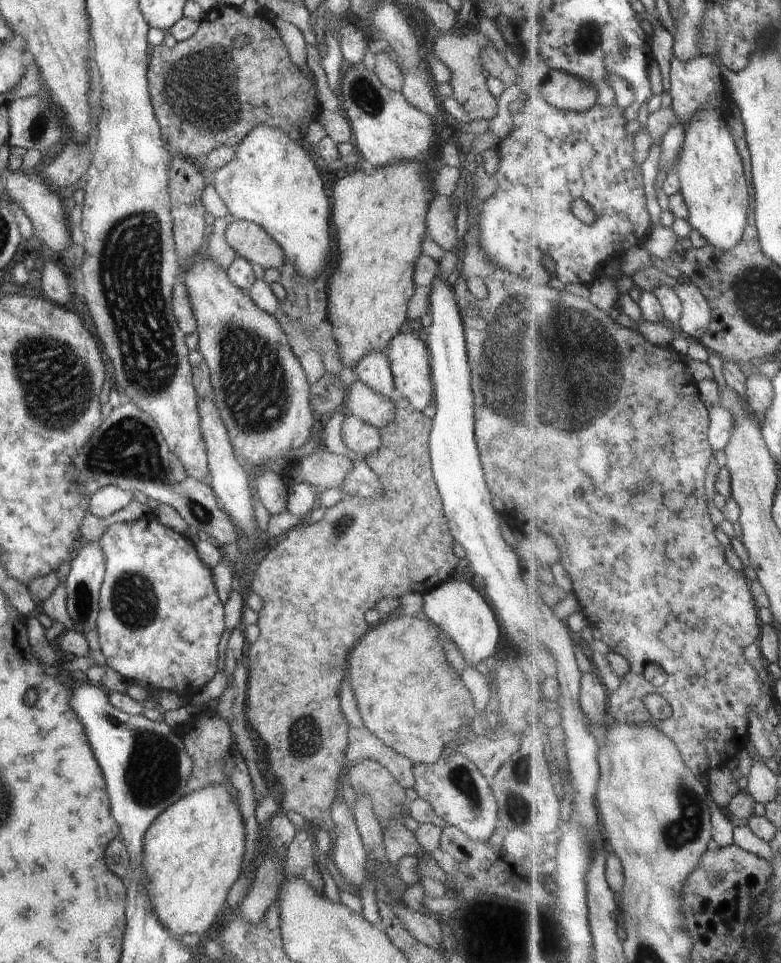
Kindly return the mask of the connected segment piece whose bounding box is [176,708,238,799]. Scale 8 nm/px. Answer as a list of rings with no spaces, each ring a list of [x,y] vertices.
[[[200,710],[187,723],[176,728],[185,746],[185,751],[192,759],[192,772],[188,777],[188,786],[193,791],[199,791],[210,785],[222,785],[236,799],[237,790],[232,786],[228,773],[225,771],[226,754],[232,751],[231,730],[229,724],[220,718],[214,710]]]

